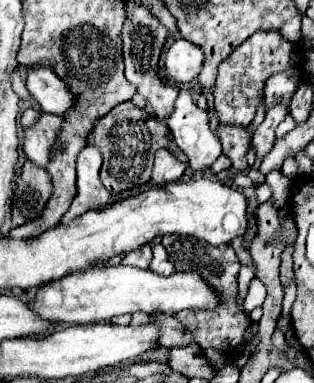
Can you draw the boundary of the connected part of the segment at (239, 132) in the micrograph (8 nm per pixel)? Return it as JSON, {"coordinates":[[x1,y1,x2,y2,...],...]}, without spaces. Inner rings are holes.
{"coordinates":[[219,125,219,133,227,133,221,137,223,145,223,155,231,159,231,167,235,171,245,171,247,169,247,151,251,149,251,137,247,135,247,127,239,125]]}

